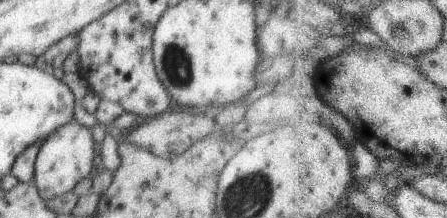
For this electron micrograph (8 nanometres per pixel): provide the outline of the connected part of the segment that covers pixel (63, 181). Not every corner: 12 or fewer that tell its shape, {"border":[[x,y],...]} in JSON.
{"border":[[74,119],[41,143],[33,185],[49,201],[95,171],[91,129]]}

